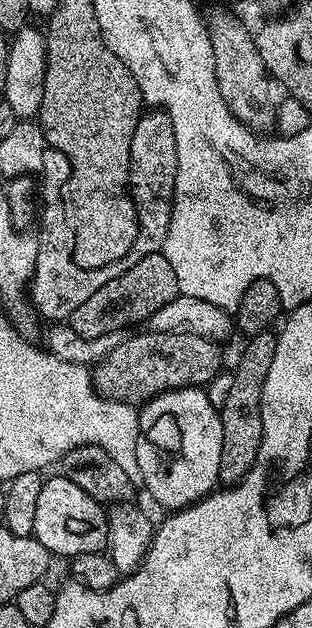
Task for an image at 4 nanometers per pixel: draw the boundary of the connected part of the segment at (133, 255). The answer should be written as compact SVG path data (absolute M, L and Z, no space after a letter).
M63 201L57 204L44 202L39 209L38 225L37 261L28 285L29 301L36 314L40 318L45 317L49 323L61 323L68 320L73 311L81 303L85 303L98 288L105 287L110 280L117 279L118 275L123 275L125 271L131 270L133 266L149 255L147 251L142 250L142 241L137 238L134 240L134 247L130 248L121 259L101 266L83 266L78 260L75 260L75 226L70 218L68 204Z

